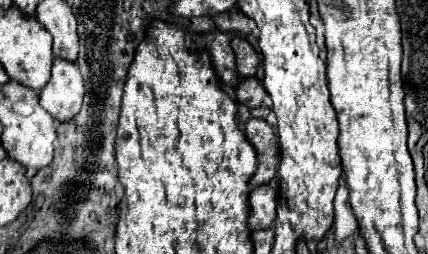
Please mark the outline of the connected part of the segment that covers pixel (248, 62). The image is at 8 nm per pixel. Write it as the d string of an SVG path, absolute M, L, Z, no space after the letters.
M238 35L232 37L230 45L232 45L234 55L236 55L236 73L240 77L252 77L258 69L258 63L260 63L260 59L258 59L256 51L252 49L252 45L246 39L238 37Z

